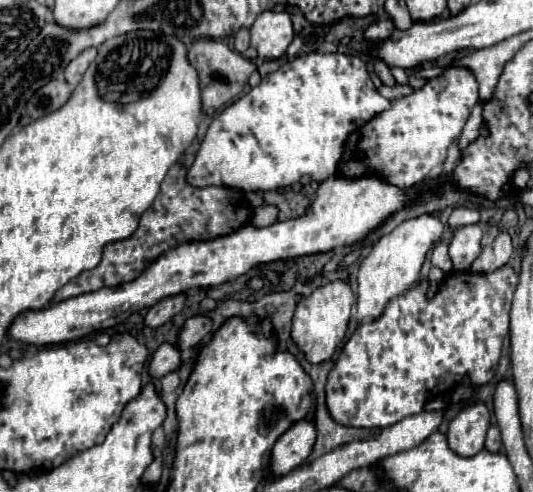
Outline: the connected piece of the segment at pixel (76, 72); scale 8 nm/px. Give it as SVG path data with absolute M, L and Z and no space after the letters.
M89 48L83 50L73 62L69 62L69 66L65 68L65 78L71 86L77 86L85 74L85 70L89 68L89 64L97 58L97 48Z

